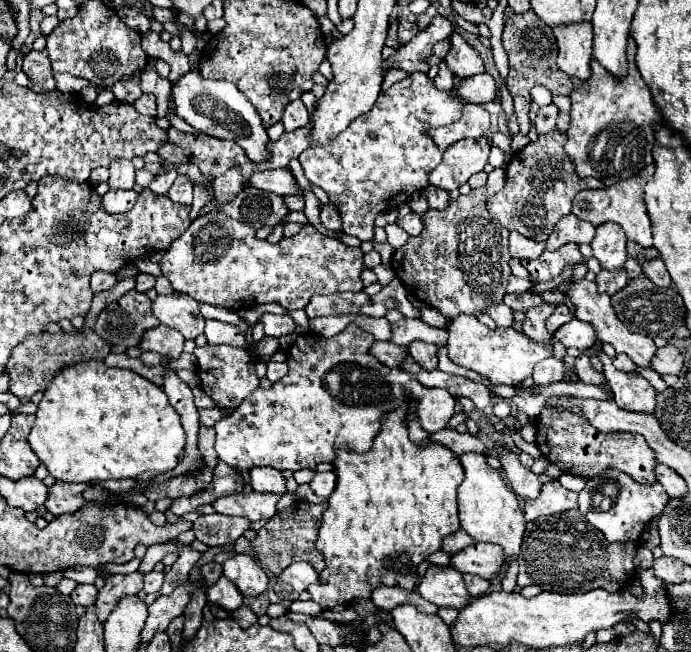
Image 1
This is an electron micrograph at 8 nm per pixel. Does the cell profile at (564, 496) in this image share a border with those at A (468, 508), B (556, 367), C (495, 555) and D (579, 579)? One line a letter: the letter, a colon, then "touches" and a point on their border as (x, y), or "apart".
A: touches (523, 513)
B: apart
C: apart
D: touches (552, 514)

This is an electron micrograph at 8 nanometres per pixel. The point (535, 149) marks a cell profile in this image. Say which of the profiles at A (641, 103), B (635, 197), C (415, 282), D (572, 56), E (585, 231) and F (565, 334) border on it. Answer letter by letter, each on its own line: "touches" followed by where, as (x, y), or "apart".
A: touches (570, 159)
B: touches (574, 196)
C: touches (488, 202)
D: apart
E: touches (555, 225)
F: apart

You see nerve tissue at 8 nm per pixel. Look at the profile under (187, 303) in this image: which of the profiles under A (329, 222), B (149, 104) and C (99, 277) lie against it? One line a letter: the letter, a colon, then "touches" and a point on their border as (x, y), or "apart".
A: apart
B: apart
C: apart

